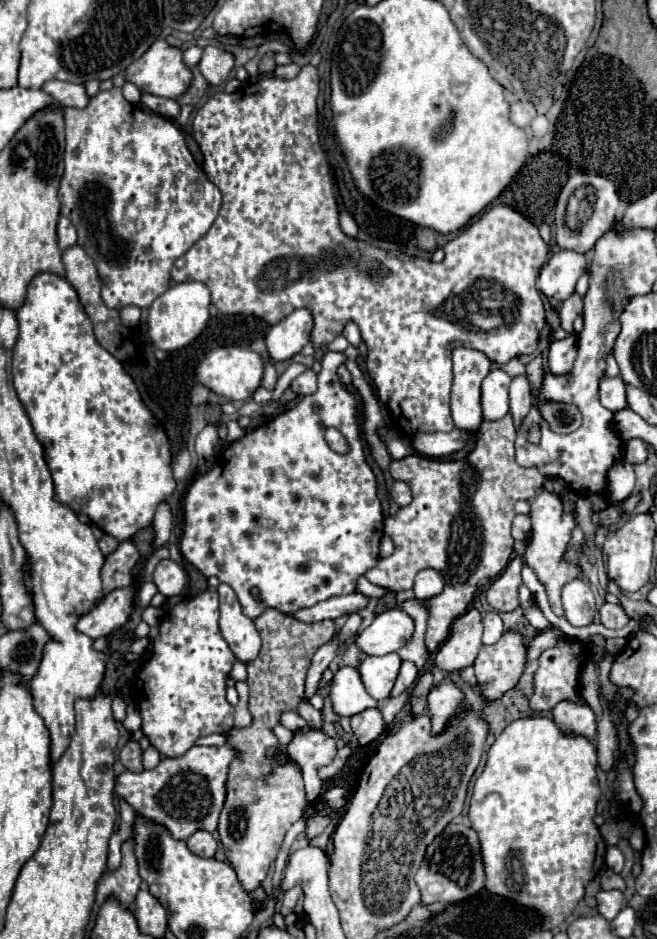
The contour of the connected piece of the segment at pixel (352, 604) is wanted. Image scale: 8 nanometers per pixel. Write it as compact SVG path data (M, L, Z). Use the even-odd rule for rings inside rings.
M352 592L346 596L334 596L326 602L318 602L316 606L296 610L296 614L290 614L292 618L300 622L320 622L320 620L336 620L344 614L352 614L362 610L368 604L368 598L360 592Z

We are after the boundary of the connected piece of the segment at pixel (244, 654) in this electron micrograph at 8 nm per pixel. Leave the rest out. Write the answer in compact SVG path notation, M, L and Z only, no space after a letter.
M228 584L218 586L220 594L220 634L228 642L236 660L242 664L252 662L260 652L260 634L254 628L254 622L242 614L236 592Z

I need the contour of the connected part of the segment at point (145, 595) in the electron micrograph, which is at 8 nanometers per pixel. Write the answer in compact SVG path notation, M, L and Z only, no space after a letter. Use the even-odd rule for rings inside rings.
M143 582L146 584L142 584L140 586L138 596L139 596L139 606L145 607L150 604L150 601L152 600L154 594L158 592L157 587L153 582Z

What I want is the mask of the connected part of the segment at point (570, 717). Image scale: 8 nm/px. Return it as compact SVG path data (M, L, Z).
M560 702L554 712L554 722L564 736L584 736L590 742L596 738L596 722L590 706L578 706L574 702Z

